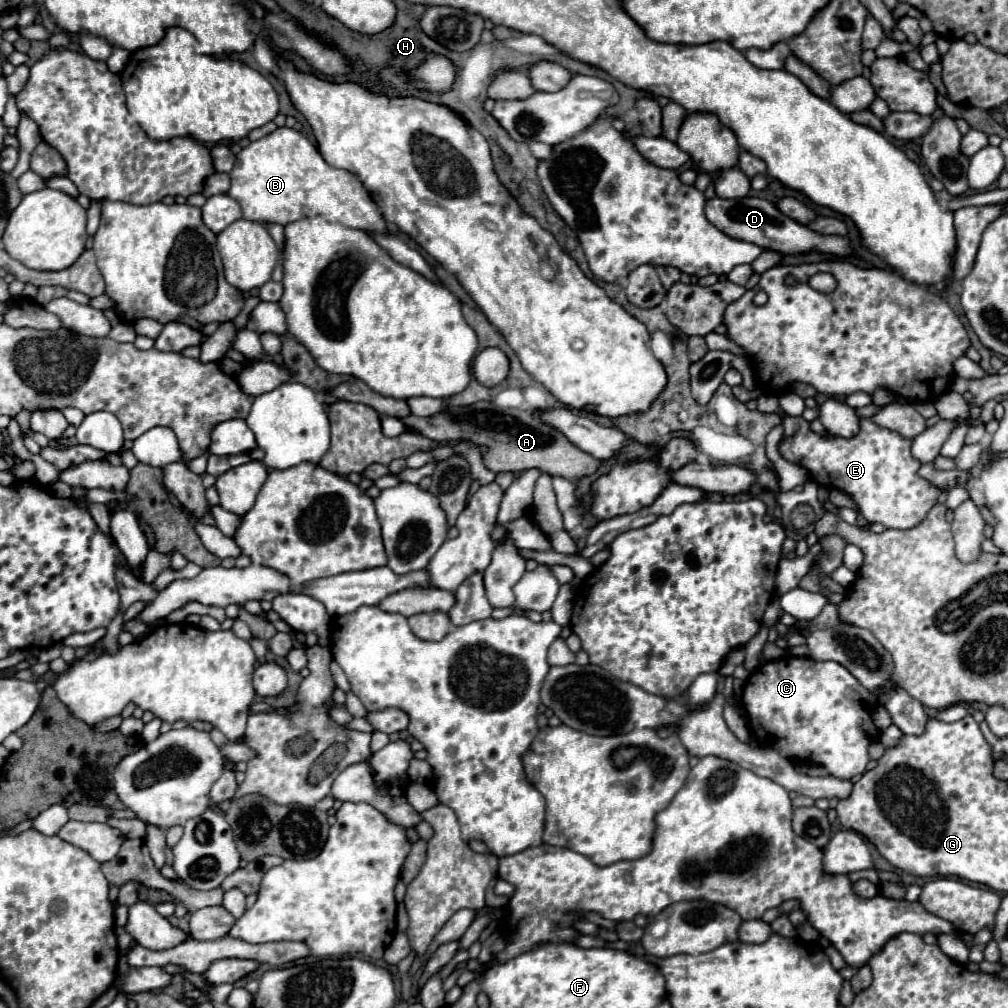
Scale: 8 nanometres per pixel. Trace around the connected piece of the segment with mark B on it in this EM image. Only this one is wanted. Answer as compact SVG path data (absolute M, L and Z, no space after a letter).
M278 127L274 133L244 147L236 155L230 179L232 187L228 195L240 203L244 219L250 221L284 225L292 219L322 215L348 229L388 231L384 217L362 183L352 173L330 167L320 157L316 145L296 129Z

